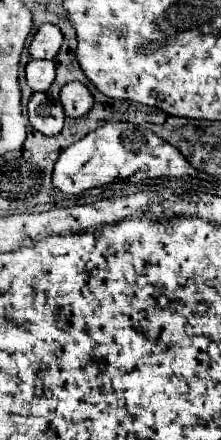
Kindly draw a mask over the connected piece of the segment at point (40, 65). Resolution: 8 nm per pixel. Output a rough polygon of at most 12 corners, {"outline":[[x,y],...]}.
{"outline":[[30,59],[26,81],[32,91],[48,91],[54,61]]}

